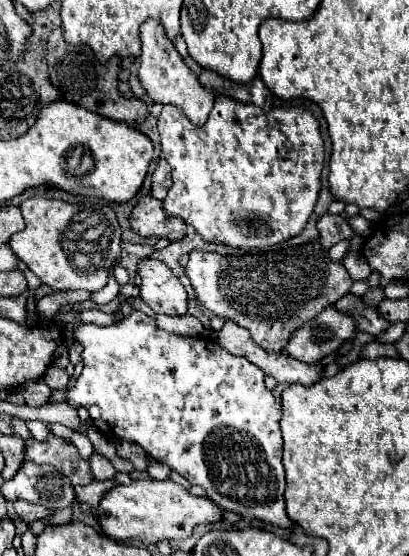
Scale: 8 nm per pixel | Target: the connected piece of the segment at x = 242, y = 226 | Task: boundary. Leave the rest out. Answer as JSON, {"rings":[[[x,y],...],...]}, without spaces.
{"rings":[[[221,94],[221,96],[217,96],[215,106],[209,114],[209,120],[203,126],[193,126],[193,122],[189,122],[189,118],[185,118],[185,114],[181,114],[181,110],[177,110],[177,106],[163,106],[163,112],[159,116],[159,136],[161,136],[161,148],[163,148],[161,156],[173,168],[173,186],[169,188],[169,194],[163,200],[163,208],[169,216],[183,218],[185,224],[193,226],[203,236],[203,240],[227,244],[233,248],[267,248],[267,246],[273,246],[277,242],[283,242],[287,238],[297,236],[305,228],[305,224],[307,224],[307,220],[317,204],[317,198],[319,198],[321,170],[323,170],[323,162],[325,162],[325,146],[323,146],[319,122],[309,108],[289,106],[289,108],[273,108],[273,110],[265,112],[263,108],[259,108],[255,104],[243,104],[243,102],[233,100],[231,96]]]}

